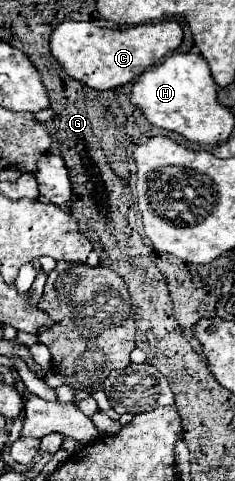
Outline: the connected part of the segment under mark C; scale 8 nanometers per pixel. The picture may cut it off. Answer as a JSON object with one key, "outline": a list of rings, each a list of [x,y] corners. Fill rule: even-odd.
{"outline":[[[63,20],[55,26],[49,38],[49,46],[53,58],[71,78],[93,90],[111,90],[127,82],[135,82],[147,68],[155,66],[169,52],[177,50],[181,40],[183,30],[173,20],[157,24],[139,24],[125,30],[99,28],[93,22]]]}

